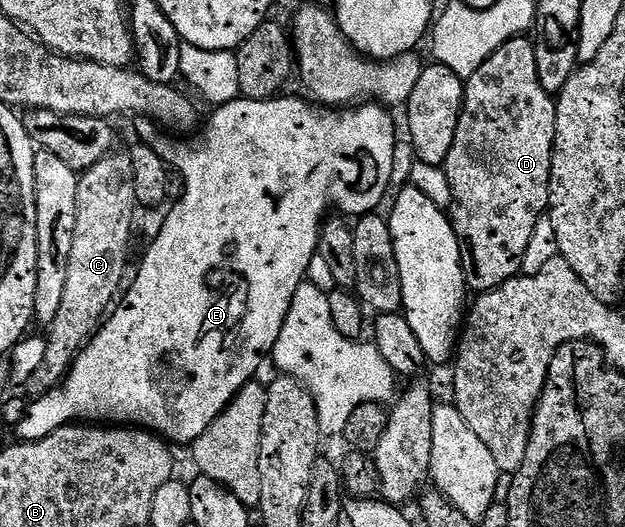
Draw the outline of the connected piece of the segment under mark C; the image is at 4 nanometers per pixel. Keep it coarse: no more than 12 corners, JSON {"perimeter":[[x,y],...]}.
{"perimeter":[[132,157],[79,173],[62,307],[26,391],[61,387],[125,283]]}

